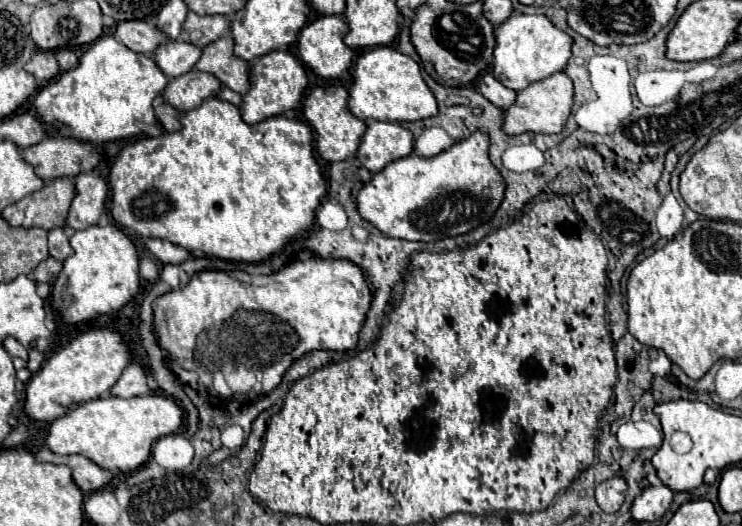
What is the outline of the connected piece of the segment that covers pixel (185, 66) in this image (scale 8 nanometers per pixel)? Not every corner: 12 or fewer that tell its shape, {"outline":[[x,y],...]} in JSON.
{"outline":[[165,42],[153,60],[175,78],[193,68],[201,50],[189,42]]}

